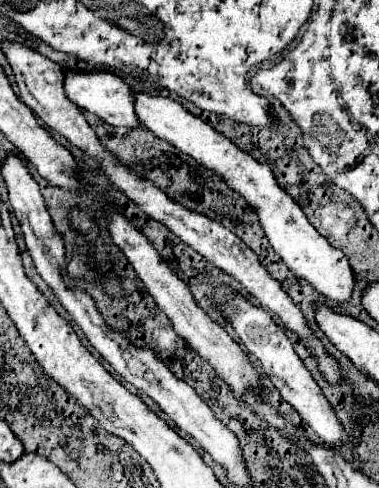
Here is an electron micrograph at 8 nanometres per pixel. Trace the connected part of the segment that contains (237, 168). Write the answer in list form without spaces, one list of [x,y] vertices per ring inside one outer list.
[[[136,94],[136,114],[138,120],[158,138],[174,144],[180,152],[192,156],[204,168],[218,174],[226,186],[238,192],[248,206],[258,214],[260,224],[270,240],[270,246],[276,250],[278,256],[286,262],[286,266],[300,278],[308,280],[318,294],[332,298],[336,302],[350,300],[350,290],[354,288],[354,276],[346,256],[334,246],[324,240],[316,232],[316,228],[308,222],[302,208],[282,190],[266,164],[260,164],[250,154],[236,148],[226,136],[218,134],[212,126],[202,122],[198,116],[186,112],[178,102],[162,96],[148,96]]]

